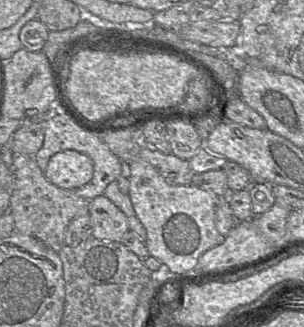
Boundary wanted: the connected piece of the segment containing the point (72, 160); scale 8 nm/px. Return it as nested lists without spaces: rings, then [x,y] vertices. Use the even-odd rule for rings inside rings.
[[[64,150],[50,158],[44,174],[57,187],[75,191],[92,179],[93,172],[93,162],[87,155]]]

